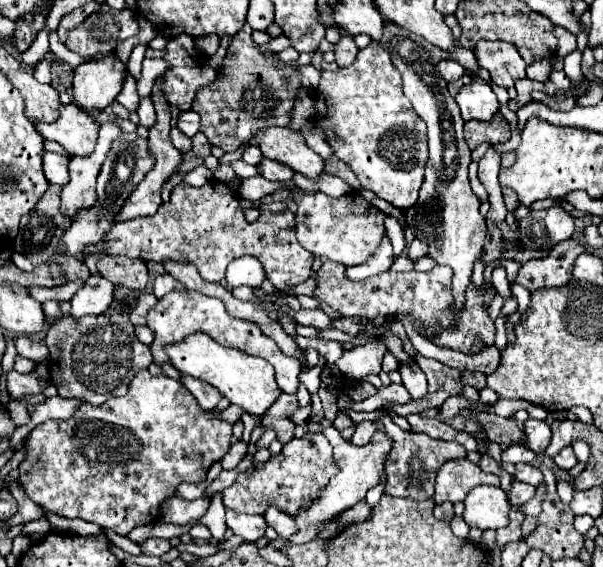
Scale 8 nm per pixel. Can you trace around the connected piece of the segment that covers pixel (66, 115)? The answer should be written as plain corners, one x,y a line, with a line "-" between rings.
61,104
61,116
55,122
35,122
45,140
59,142
71,156
89,156
97,142
99,124
75,104

